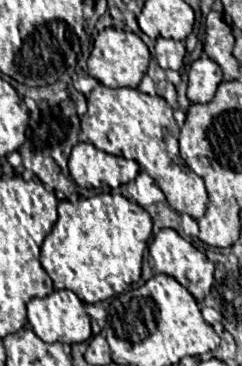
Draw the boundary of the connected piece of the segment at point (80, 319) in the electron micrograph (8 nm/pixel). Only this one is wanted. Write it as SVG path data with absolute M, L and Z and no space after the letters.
M54 291L44 299L32 299L28 303L28 321L32 325L32 331L46 343L84 343L92 337L90 329L90 317L84 309L84 303L72 293L72 291Z

